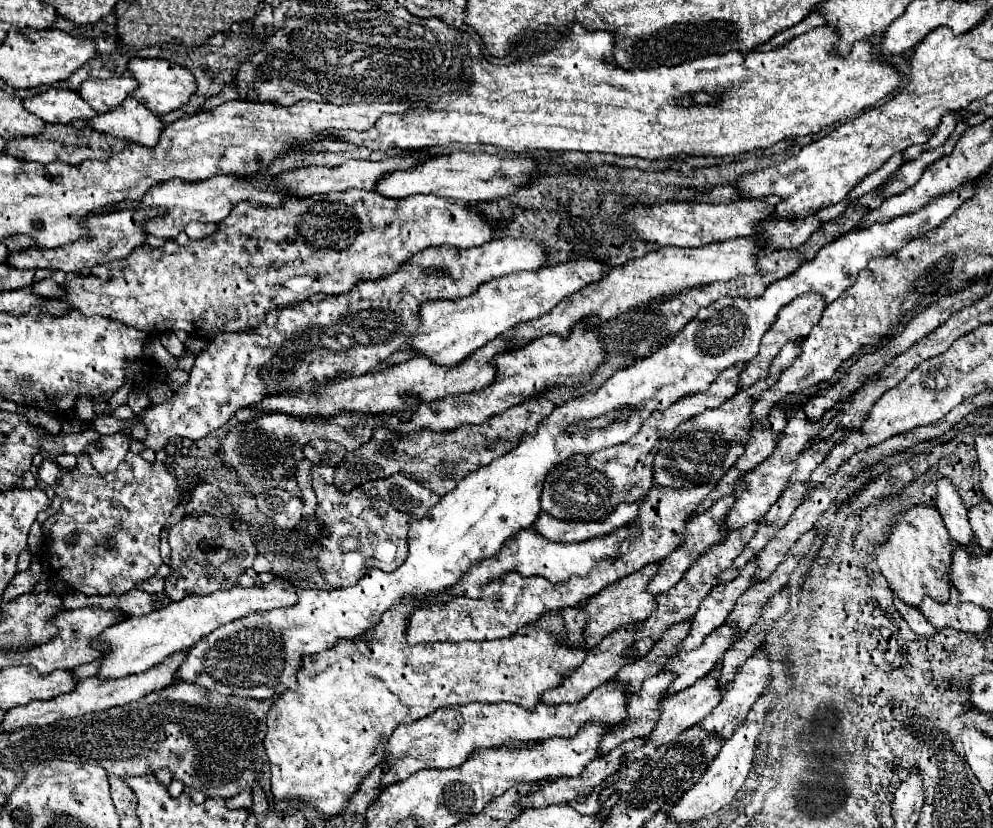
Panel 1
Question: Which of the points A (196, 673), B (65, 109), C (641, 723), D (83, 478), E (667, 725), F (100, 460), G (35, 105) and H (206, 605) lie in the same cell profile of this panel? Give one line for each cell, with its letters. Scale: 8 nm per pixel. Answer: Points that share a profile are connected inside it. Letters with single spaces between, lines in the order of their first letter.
A
B G
C
D
E
F
H

